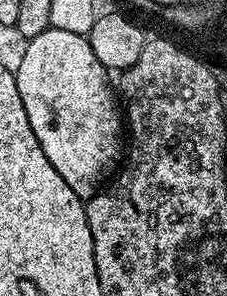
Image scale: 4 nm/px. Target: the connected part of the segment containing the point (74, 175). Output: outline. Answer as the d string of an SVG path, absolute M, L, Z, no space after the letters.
M51 26L29 41L16 73L28 125L32 125L44 157L52 161L52 169L82 200L90 200L103 186L106 170L124 151L124 115L121 110L118 112L120 103L114 100L116 91L110 88L111 76L96 61L87 36Z

